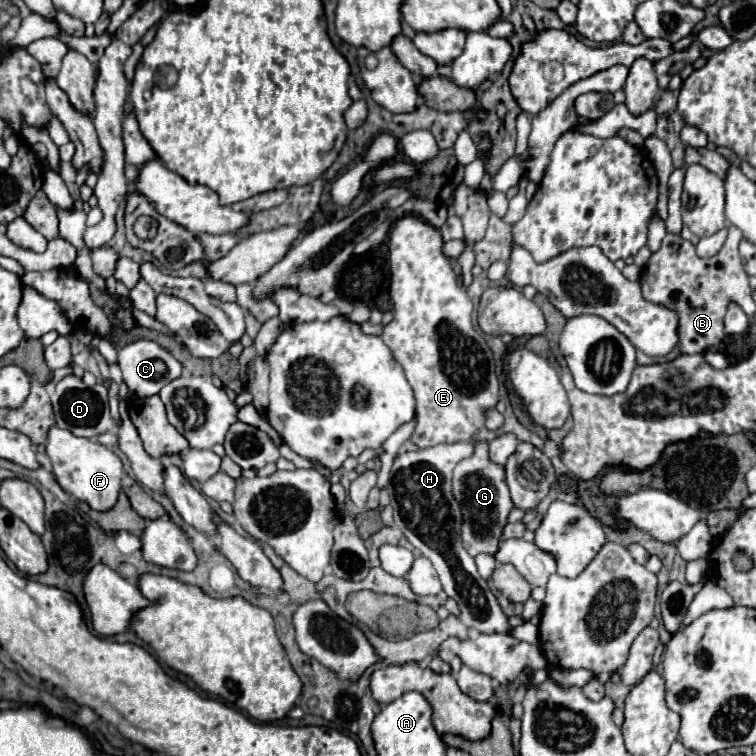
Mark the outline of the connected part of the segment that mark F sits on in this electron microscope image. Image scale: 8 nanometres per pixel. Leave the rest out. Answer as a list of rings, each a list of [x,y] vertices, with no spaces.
[[[54,425],[48,431],[46,455],[52,461],[52,473],[58,481],[58,485],[66,493],[70,493],[76,499],[88,503],[94,511],[112,509],[112,505],[116,503],[116,497],[120,493],[120,479],[124,475],[122,461],[114,451],[100,445],[98,441],[76,437],[72,433],[68,433],[66,429],[60,429],[60,427]]]

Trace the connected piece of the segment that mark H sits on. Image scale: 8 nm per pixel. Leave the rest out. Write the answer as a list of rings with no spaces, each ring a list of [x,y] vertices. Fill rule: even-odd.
[[[440,443],[428,449],[418,449],[418,451],[408,451],[404,455],[398,455],[394,459],[394,477],[388,483],[388,493],[390,493],[390,505],[394,509],[394,523],[396,527],[404,533],[404,537],[424,555],[432,561],[440,581],[442,581],[442,591],[454,599],[460,605],[460,621],[476,629],[480,633],[508,633],[510,625],[506,621],[506,615],[502,613],[494,593],[490,591],[488,583],[478,575],[474,557],[468,555],[468,551],[462,545],[462,511],[460,503],[452,495],[452,471],[458,461],[470,457],[474,453],[476,443]]]

